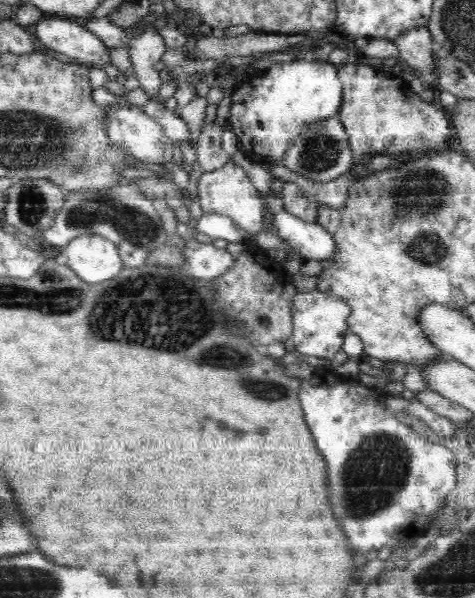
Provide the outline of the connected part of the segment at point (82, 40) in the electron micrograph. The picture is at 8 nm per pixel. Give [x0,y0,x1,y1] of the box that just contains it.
[33,17,109,64]

